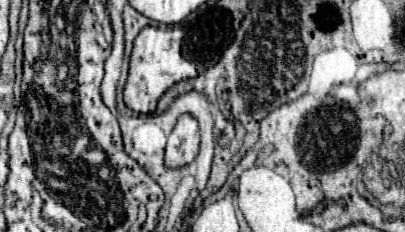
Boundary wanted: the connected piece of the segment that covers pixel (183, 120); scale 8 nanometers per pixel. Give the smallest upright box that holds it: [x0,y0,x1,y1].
[166,113,200,167]

